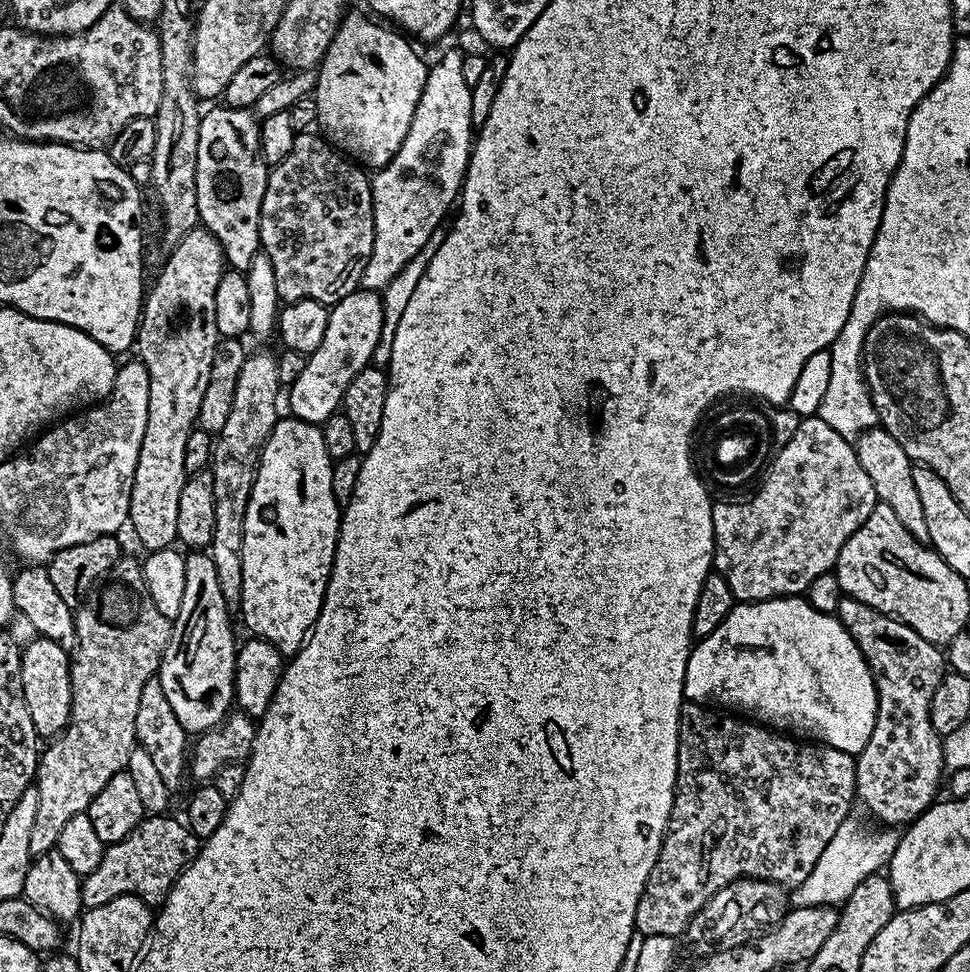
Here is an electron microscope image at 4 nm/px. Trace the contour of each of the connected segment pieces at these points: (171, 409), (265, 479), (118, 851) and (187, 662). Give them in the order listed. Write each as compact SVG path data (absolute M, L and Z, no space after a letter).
M198 226L194 230L190 230L190 234L186 234L186 238L182 238L182 242L178 242L178 246L171 248L167 255L168 261L165 262L164 269L157 274L156 281L154 281L153 284L151 281L150 287L147 289L146 299L142 305L142 315L134 341L135 347L137 349L140 347L138 359L140 363L146 366L146 370L150 374L150 410L146 418L146 434L142 434L142 450L138 450L138 466L134 470L134 478L132 479L132 493L130 494L128 518L130 528L136 531L136 536L140 539L141 546L148 552L157 552L160 548L171 548L176 540L176 531L178 530L178 498L182 495L182 486L186 479L186 473L184 471L186 438L190 438L192 429L197 427L198 406L202 406L202 394L206 394L206 381L210 379L210 362L214 358L214 346L218 339L216 319L214 318L214 294L218 290L218 282L226 270L224 251L220 249L220 243L216 241L214 234L210 234L207 228L203 226Z
M277 419L274 430L262 450L260 465L256 471L256 481L250 494L250 502L246 506L246 522L244 523L244 537L242 538L242 594L240 595L238 611L244 615L244 624L252 631L249 633L253 637L270 641L276 645L278 651L284 653L285 657L291 658L300 651L306 637L311 633L312 627L316 625L316 620L319 618L324 605L324 595L328 589L328 579L332 573L332 563L336 557L336 543L340 537L342 508L334 498L334 490L332 489L332 466L334 461L331 454L326 450L323 427L305 420L287 419Z
M148 814L141 820L140 825L122 842L114 842L105 847L102 854L102 862L90 874L83 877L80 882L80 893L82 894L82 905L95 906L105 904L119 896L138 896L149 906L163 904L168 892L174 886L176 879L180 877L180 871L193 860L200 851L201 841L197 840L192 831L188 829L183 819L175 820L172 814Z
M204 550L189 551L184 565L186 590L182 590L182 610L178 610L172 621L170 642L160 663L158 679L185 732L199 734L216 727L233 711L238 639L232 633L230 605L218 586L211 555Z

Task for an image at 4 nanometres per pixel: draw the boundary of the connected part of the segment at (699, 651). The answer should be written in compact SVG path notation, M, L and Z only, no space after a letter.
M800 596L737 603L730 614L726 614L722 626L718 626L714 634L703 637L688 653L684 698L688 702L716 699L715 703L720 706L733 704L736 708L749 708L756 712L757 721L773 729L805 732L808 735L805 737L819 738L854 758L859 756L866 742L870 742L870 734L874 734L876 683L864 655L835 615L827 616L814 610L814 606Z

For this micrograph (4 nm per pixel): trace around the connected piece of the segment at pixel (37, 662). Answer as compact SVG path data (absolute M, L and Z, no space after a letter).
M32 638L27 645L23 645L20 653L20 669L22 670L22 694L26 698L26 710L30 710L30 722L34 722L37 737L55 738L64 731L70 718L72 705L72 662L67 647L53 640L45 638Z

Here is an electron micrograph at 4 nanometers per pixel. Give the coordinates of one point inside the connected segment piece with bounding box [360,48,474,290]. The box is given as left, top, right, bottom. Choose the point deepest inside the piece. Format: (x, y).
(410, 196)

